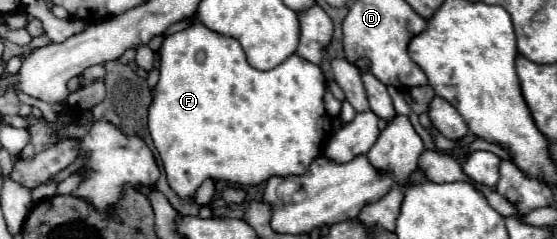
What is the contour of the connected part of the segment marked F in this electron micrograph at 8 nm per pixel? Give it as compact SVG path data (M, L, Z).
M195 21L193 25L189 25L187 29L173 33L165 39L163 43L163 51L161 51L161 67L159 67L159 83L153 89L153 99L151 99L151 107L149 107L149 115L147 115L147 127L153 139L155 149L159 151L159 157L163 161L163 169L167 175L167 183L169 187L181 197L181 199L191 199L195 195L195 191L201 187L201 183L205 179L211 181L229 181L229 183L239 183L239 185L259 185L263 181L267 181L269 177L289 177L289 175L305 175L311 167L311 163L321 155L327 139L331 137L331 117L327 115L325 107L323 107L323 95L325 95L325 79L321 69L317 69L313 63L301 59L299 55L291 55L287 61L283 61L281 65L277 65L275 69L269 71L259 71L255 67L249 65L243 47L239 45L237 39L215 33L211 29L207 29L205 25L201 25L199 21Z

